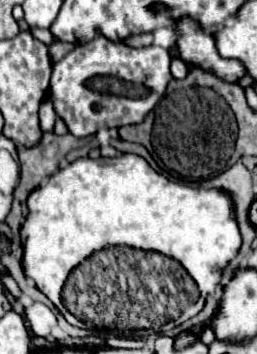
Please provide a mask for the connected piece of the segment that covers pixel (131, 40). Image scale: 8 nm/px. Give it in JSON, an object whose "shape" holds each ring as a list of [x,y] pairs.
{"shape":[[[152,33],[126,37],[126,39],[122,39],[122,43],[126,43],[128,47],[146,47],[146,45],[152,45]]]}

